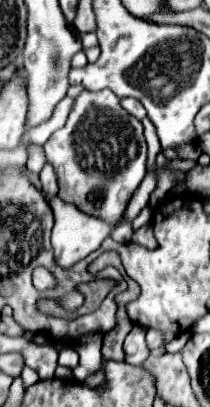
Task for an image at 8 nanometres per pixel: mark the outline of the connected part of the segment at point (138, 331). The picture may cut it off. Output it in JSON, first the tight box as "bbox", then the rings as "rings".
{"bbox":[124,325,148,365],"rings":[[[134,325],[134,329],[126,335],[124,341],[124,353],[126,353],[126,363],[130,365],[142,365],[144,359],[148,357],[148,345],[144,341],[144,327]]]}

